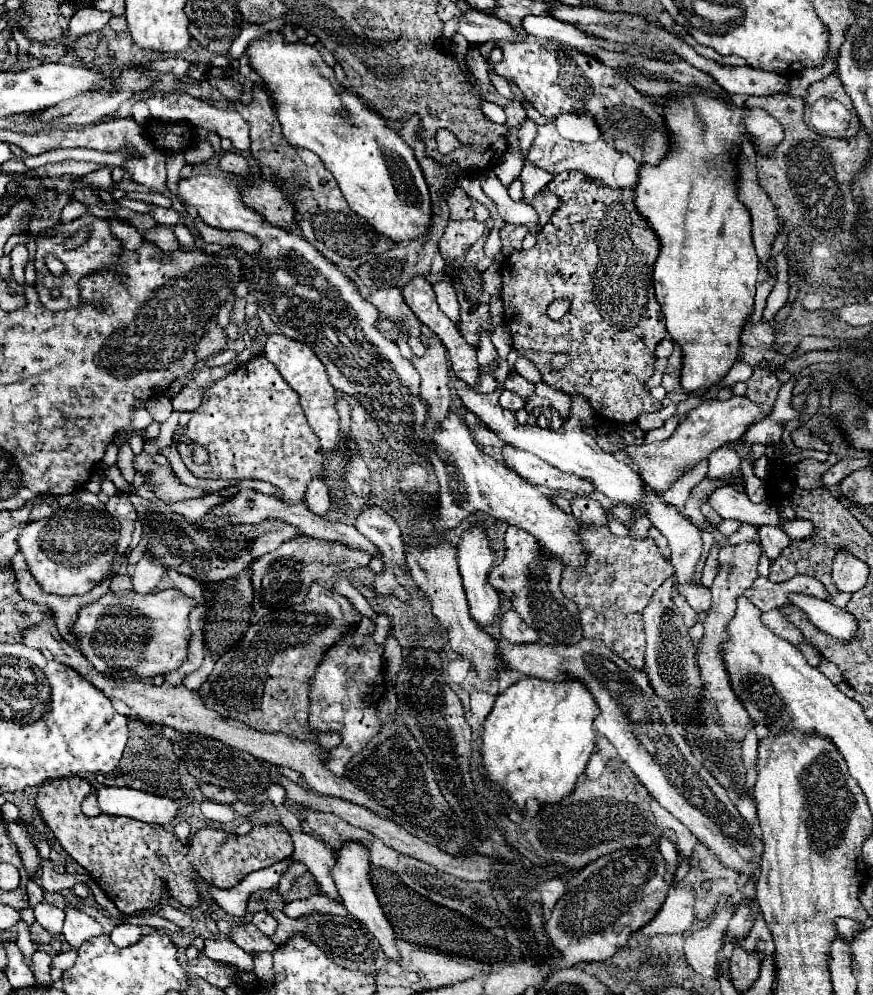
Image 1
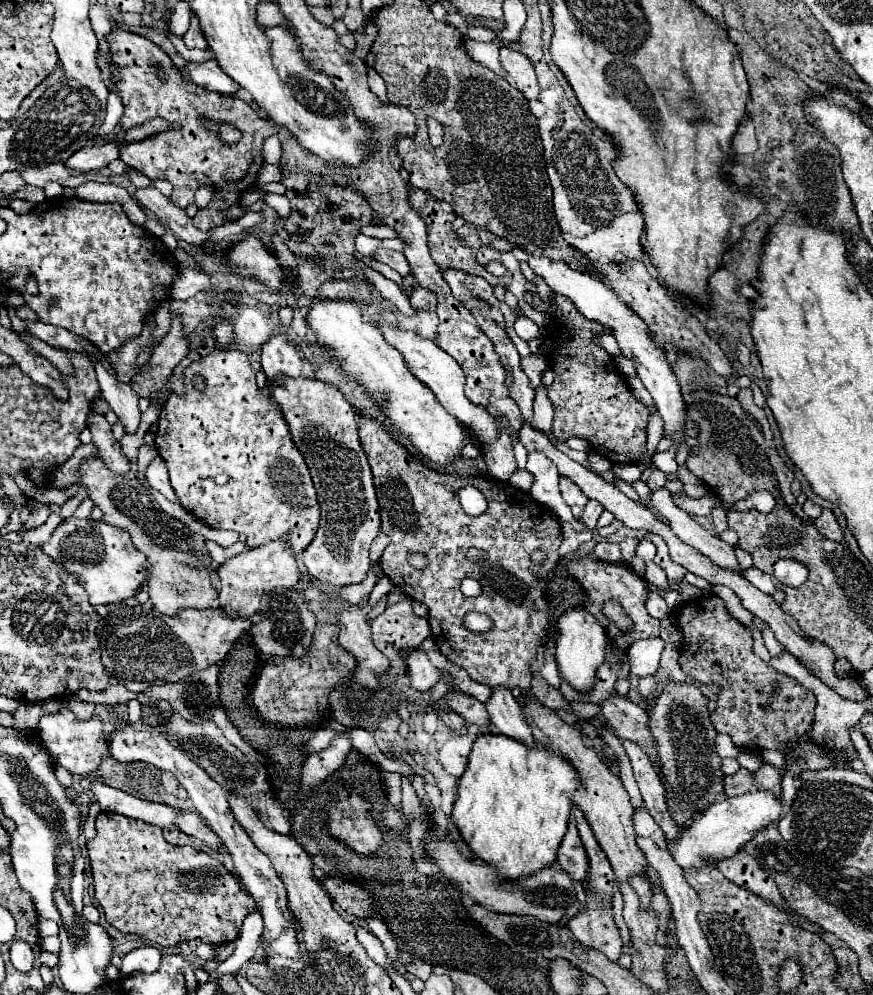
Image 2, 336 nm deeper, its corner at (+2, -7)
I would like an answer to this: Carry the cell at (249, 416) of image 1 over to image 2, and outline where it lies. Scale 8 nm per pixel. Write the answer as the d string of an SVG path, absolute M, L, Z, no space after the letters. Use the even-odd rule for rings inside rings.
M239 349L211 351L209 355L193 361L183 371L185 393L171 393L161 407L159 431L155 435L155 447L165 459L169 469L171 485L181 501L181 505L191 511L199 521L213 529L231 529L247 535L247 545L259 547L267 541L279 539L291 531L291 547L301 553L307 543L311 543L319 525L319 505L317 493L311 483L309 469L303 455L291 439L291 431L279 405L273 403L271 395L259 391L255 383L255 373L249 363L249 355ZM193 375L203 375L207 389L195 391L191 385ZM225 473L229 481L225 485L215 483L215 475Z

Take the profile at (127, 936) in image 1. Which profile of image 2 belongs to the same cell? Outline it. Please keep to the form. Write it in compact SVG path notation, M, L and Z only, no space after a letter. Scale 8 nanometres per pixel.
M153 945L137 947L137 949L129 951L129 953L123 957L121 973L123 973L123 975L131 975L131 973L137 973L137 971L143 971L143 973L157 971L159 959L161 959L161 951L159 951L157 947L153 947Z

